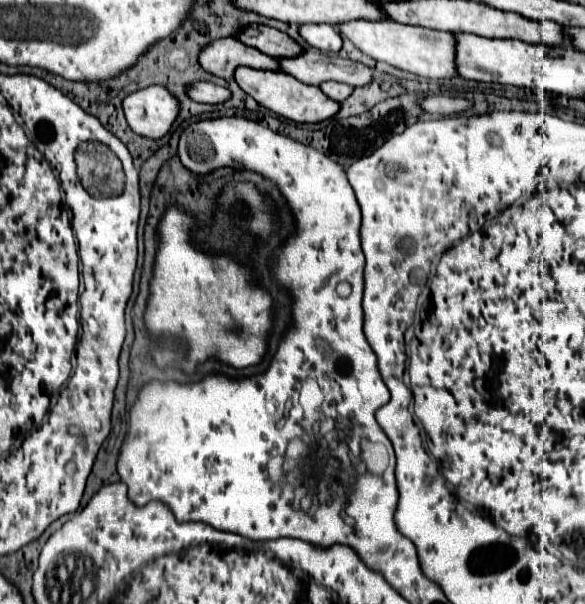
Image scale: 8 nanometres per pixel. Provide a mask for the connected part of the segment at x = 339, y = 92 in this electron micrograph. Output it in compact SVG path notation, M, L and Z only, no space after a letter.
M322 82L320 84L320 90L328 96L328 98L332 98L332 100L336 100L336 102L344 102L350 94L352 94L352 86L348 86L348 84L342 84L342 82Z

